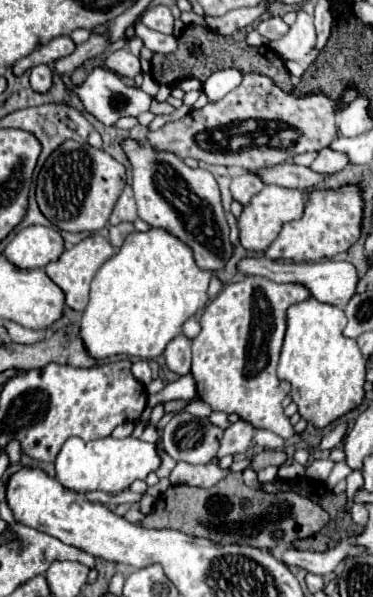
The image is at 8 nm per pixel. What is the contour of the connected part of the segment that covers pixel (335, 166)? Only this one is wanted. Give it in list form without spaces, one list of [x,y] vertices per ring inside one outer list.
[[[324,147],[322,151],[318,151],[318,157],[310,165],[310,169],[318,171],[318,173],[334,175],[334,173],[342,171],[346,165],[348,165],[348,155],[346,153],[340,153],[340,151],[334,151],[330,147]]]

